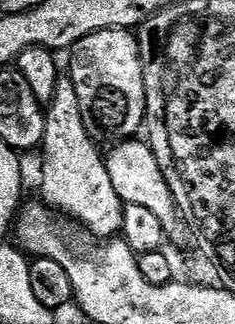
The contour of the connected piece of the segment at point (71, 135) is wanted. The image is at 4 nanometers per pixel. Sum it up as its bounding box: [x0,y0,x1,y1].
[40,79,124,239]

